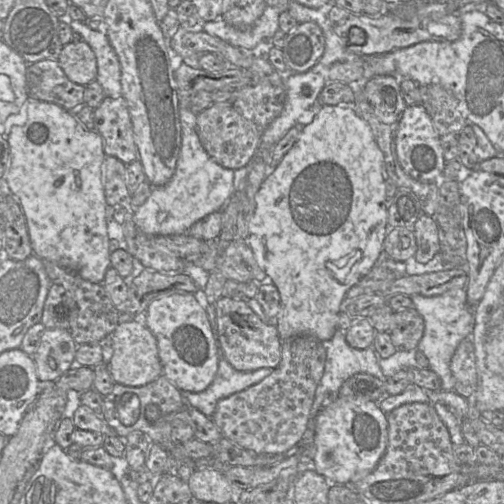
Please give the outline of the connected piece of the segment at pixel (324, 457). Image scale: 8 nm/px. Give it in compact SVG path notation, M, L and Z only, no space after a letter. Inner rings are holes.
M336 398L315 419L316 453L311 468L331 484L353 485L378 465L388 447L388 421L378 403L366 399Z

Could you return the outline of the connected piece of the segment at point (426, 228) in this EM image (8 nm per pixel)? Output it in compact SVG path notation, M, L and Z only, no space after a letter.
M422 214L412 230L417 246L414 258L425 264L440 253L439 227L433 217Z

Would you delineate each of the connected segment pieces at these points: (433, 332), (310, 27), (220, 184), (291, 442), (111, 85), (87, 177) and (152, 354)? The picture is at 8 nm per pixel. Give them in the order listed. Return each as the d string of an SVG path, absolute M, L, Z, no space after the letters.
M455 288L432 297L422 295L409 297L411 297L414 308L424 320L424 333L417 350L421 351L428 359L429 369L439 376L440 390L453 390L455 380L450 369L451 359L460 342L471 337L474 329L474 308L468 305L466 289Z
M314 22L298 23L287 33L281 50L289 72L306 72L318 62L324 53L323 32Z
M180 107L179 113L180 113L182 141L181 141L180 155L179 155L179 158L178 158L178 161L177 161L175 172L174 172L172 178L165 185L160 186L160 187L153 187L152 192L149 195L149 197L146 199L146 201L141 206L139 206L138 208L134 208L134 210L133 210L134 225L137 227L138 230L142 231L143 233L145 233L148 236L159 236L159 235L166 236L166 235L175 235L175 234L186 234L188 229L195 222L201 220L202 218L208 216L209 214L211 214L213 212L221 211L222 208L224 207L224 205L227 203L227 201L233 195L234 191L239 189L239 185L242 182L245 182L245 190L246 190L246 179L247 179L248 173L250 172L250 170L252 168L252 161L251 160L246 166L244 166L242 168L239 168L239 169L236 169L236 170L224 168L224 167L220 166L218 163L216 163L208 155L208 153L205 151L205 149L202 147L202 145L199 141L199 138L197 136L197 133L196 133L196 115L193 112L190 111L189 124L186 124L185 123L185 112L182 109L182 107Z
M294 336L281 344L281 361L262 381L218 401L211 420L223 438L255 453L285 454L302 439L316 388L324 373L326 349L313 336Z
M72 20L69 24L74 32L83 37L96 56L96 81L102 86L105 97L117 98L122 96L121 67L107 35L91 29L83 21Z
M29 99L27 101L27 121L23 126L13 126L7 142L9 145L9 171L6 178L11 193L16 196L26 218L29 238L33 253L42 260L48 260L72 271L84 280L92 283L102 284L105 273L110 264L109 238L105 220L105 191L103 186L103 161L106 157L103 150L103 138L96 130L87 129L74 115L73 112L65 110L57 104Z
M142 321L120 322L112 334L113 354L107 369L115 383L140 387L162 375L156 338Z

